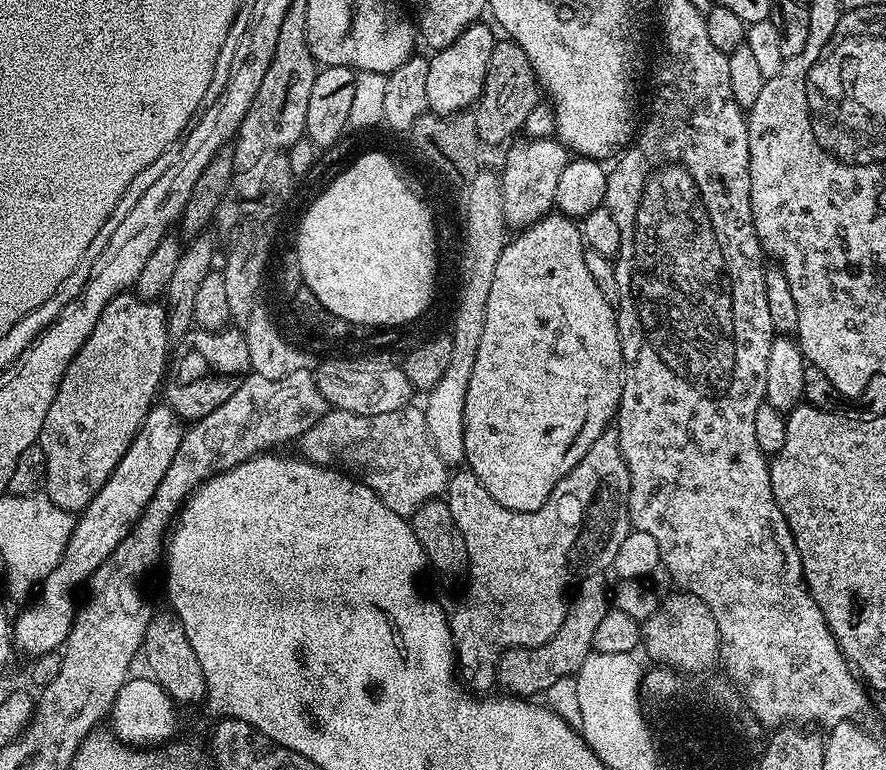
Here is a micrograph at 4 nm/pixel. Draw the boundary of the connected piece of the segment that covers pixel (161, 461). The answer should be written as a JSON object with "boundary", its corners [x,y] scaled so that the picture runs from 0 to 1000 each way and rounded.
{"boundary":[[[173,523],[151,574],[147,574],[147,584],[138,590],[138,600],[133,600],[129,616],[124,616],[115,636],[111,636],[111,642],[106,642],[94,665],[86,670],[79,704],[74,704],[74,714],[65,735],[61,735],[49,758],[44,760],[43,773],[30,786],[33,790],[19,805],[17,801],[14,835],[19,848],[28,847],[32,855],[40,855],[71,843],[81,809],[86,806],[88,779],[81,775],[86,762],[103,753],[111,735],[115,735],[115,730],[120,730],[120,725],[124,725],[124,719],[133,714],[133,704],[138,704],[138,699],[142,699],[142,694],[147,694],[149,684],[158,677],[158,669],[178,636],[178,626],[183,626],[183,616],[192,610],[192,600],[209,560],[203,542],[196,538],[188,523]]]}

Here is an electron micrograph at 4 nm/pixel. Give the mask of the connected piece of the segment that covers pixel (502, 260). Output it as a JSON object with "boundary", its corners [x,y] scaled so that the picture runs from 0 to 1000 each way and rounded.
{"boundary":[[[620,278],[612,282],[607,288],[599,291],[596,296],[584,300],[579,306],[582,308],[579,312],[577,308],[570,316],[567,330],[562,335],[562,345],[558,349],[558,368],[553,371],[553,383],[549,392],[549,423],[544,423],[544,444],[540,444],[540,461],[535,464],[535,481],[530,481],[530,501],[526,501],[524,595],[527,606],[540,621],[540,626],[544,626],[544,631],[549,631],[549,636],[553,636],[553,647],[558,647],[558,652],[562,652],[581,665],[606,665],[616,652],[616,647],[621,647],[625,631],[630,631],[630,626],[634,626],[634,621],[639,621],[639,616],[643,616],[643,610],[648,610],[652,605],[652,600],[657,600],[661,584],[666,584],[666,579],[670,579],[673,570],[692,549],[695,531],[700,529],[700,513],[702,512],[702,496],[704,495],[704,466],[702,465],[702,449],[700,448],[700,435],[695,422],[695,400],[692,391],[686,390],[684,382],[679,382],[679,377],[675,377],[675,366],[670,366],[670,360],[666,357],[666,351],[661,345],[661,330],[659,329],[661,318],[658,306],[655,304],[653,290],[643,281]]]}

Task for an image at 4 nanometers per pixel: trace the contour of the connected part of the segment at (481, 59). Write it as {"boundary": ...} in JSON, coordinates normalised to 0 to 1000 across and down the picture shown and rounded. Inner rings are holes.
{"boundary":[[[538,29],[530,32],[508,60],[486,69],[481,91],[481,127],[484,142],[497,151],[511,151],[515,145],[532,142],[538,134],[549,106],[553,70],[562,51],[554,30]],[[555,36],[556,42],[555,43]]]}

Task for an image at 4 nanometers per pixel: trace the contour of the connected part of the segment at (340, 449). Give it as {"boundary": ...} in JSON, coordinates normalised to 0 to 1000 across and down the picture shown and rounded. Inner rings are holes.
{"boundary":[[[462,527],[438,538],[400,538],[386,531],[367,535],[336,573],[337,591],[352,603],[380,609],[422,636],[445,668],[463,673],[483,649],[502,643],[507,604],[494,595],[473,529]]]}

